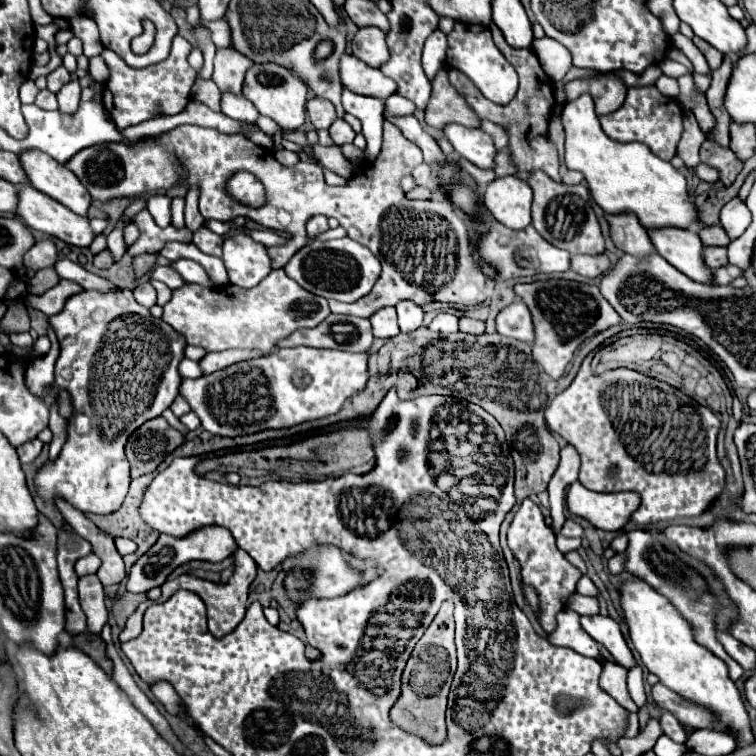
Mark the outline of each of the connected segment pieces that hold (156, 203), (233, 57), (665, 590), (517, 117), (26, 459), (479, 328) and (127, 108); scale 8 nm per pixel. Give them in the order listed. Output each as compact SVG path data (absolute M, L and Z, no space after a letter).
M152 195L148 197L146 209L152 213L156 224L161 228L166 228L171 224L171 201L166 195Z
M222 47L216 51L216 57L214 57L212 81L220 87L222 93L240 95L244 85L244 75L252 65L254 63L248 57L240 55L236 49Z
M630 531L628 533L628 549L624 551L626 561L624 561L624 569L632 575L642 579L644 583L652 585L654 591L658 591L660 595L664 595L666 599L670 599L670 603L674 603L674 607L678 607L678 613L694 627L694 639L698 639L698 643L702 643L702 647L706 647L708 651L712 651L716 657L720 657L726 665L728 665L729 677L734 681L744 673L743 668L730 658L730 655L724 651L724 647L718 643L716 635L714 635L714 607L716 601L714 597L708 593L704 579L692 571L688 565L684 565L682 561L678 561L672 553L668 553L662 543L652 537L648 531Z
M492 23L490 25L494 43L500 51L504 51L506 59L512 63L512 67L516 67L516 73L520 77L520 89L516 93L516 97L508 103L508 105L498 105L498 103L490 103L480 91L478 87L472 85L472 81L460 73L458 69L448 69L450 75L450 83L454 85L454 89L466 99L466 103L476 111L476 115L480 119L490 119L492 123L498 123L500 127L506 129L510 141L508 141L508 149L510 149L510 157L512 163L516 165L518 171L546 171L548 177L552 177L554 181L560 181L560 159L558 159L558 151L548 135L548 125L550 125L550 115L552 115L552 107L554 107L554 85L552 79L544 73L544 69L538 63L538 57L532 49L516 49L510 47L504 39L504 35L498 31L498 27Z
M32 439L32 441L26 441L24 445L18 447L18 455L20 455L20 461L22 463L30 463L38 457L38 453L42 451L42 441L40 439Z
M460 317L460 331L480 335L480 333L484 333L484 321L470 319L470 317Z
M176 35L168 59L164 59L156 65L148 65L144 69L128 67L122 61L122 57L118 57L110 49L104 49L100 53L110 69L110 77L104 85L102 103L104 103L106 111L110 111L110 117L114 119L118 129L138 125L138 123L158 117L158 115L174 115L174 113L184 111L186 103L190 101L190 87L196 77L196 71L188 65L190 49L192 49L192 45L184 37Z

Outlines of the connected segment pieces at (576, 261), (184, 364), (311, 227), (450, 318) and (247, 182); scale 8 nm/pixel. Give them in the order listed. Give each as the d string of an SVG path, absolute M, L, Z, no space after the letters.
M602 253L602 255L572 255L570 267L576 273L594 279L594 277L598 277L610 269L610 259L606 253Z
M182 359L178 371L180 371L182 377L198 377L198 375L202 375L198 363L196 361L190 361L190 359Z
M316 215L316 217L312 217L312 219L306 223L306 231L308 231L310 235L322 233L322 231L326 231L326 229L328 229L328 219L326 219L324 215Z
M440 311L432 323L428 325L432 331L436 333L442 333L442 335L450 335L450 333L456 333L458 331L458 315L454 313L448 313L448 311Z
M236 173L228 181L228 191L246 205L262 205L264 203L264 187L258 179L254 179L252 173Z

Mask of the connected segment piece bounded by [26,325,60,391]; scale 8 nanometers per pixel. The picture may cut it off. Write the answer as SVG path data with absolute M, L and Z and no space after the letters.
M48 325L47 336L51 341L51 349L44 357L36 357L30 361L26 371L26 381L30 391L44 391L54 379L54 363L60 355L60 345L54 329Z

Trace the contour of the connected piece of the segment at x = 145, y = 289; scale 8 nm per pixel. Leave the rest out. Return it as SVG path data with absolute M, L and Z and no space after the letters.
M142 283L134 289L134 299L144 307L152 307L156 303L156 289L150 283Z

